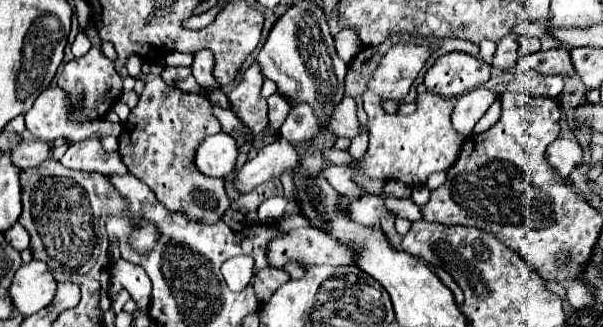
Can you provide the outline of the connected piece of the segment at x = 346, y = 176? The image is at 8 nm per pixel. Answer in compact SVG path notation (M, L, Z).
M330 165L326 171L324 171L324 177L330 181L330 185L334 189L338 189L338 193L342 193L344 197L360 197L362 195L362 189L352 181L352 167L344 167L344 165Z

